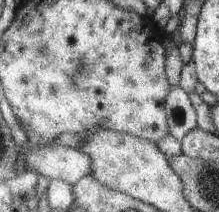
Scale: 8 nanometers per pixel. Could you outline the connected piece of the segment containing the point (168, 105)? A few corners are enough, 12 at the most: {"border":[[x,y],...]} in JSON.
{"border":[[181,86],[164,99],[168,134],[180,140],[196,127],[196,113]]}

